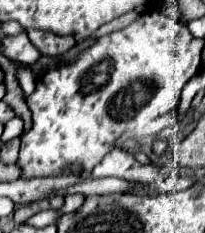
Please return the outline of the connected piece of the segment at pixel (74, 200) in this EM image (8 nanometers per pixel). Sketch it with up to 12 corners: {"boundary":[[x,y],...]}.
{"boundary":[[66,195],[60,211],[72,213],[82,207],[86,195]]}

